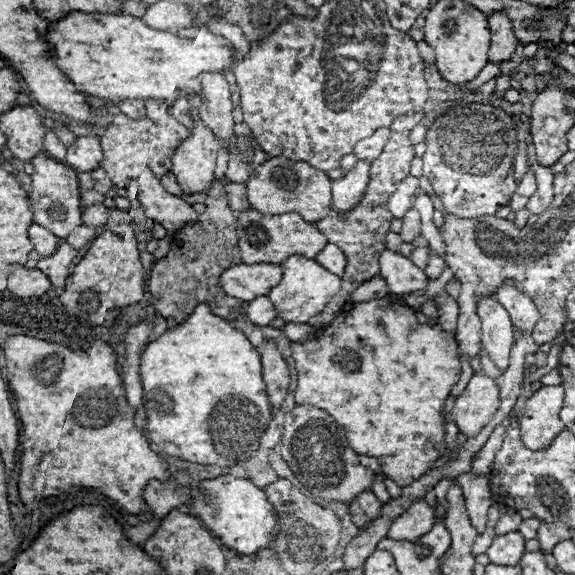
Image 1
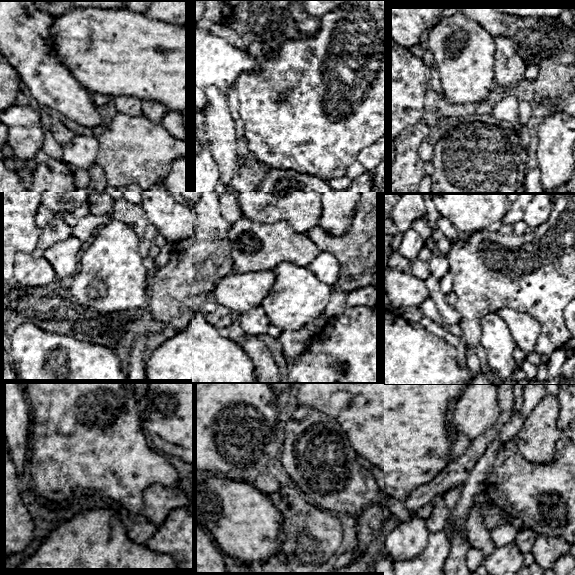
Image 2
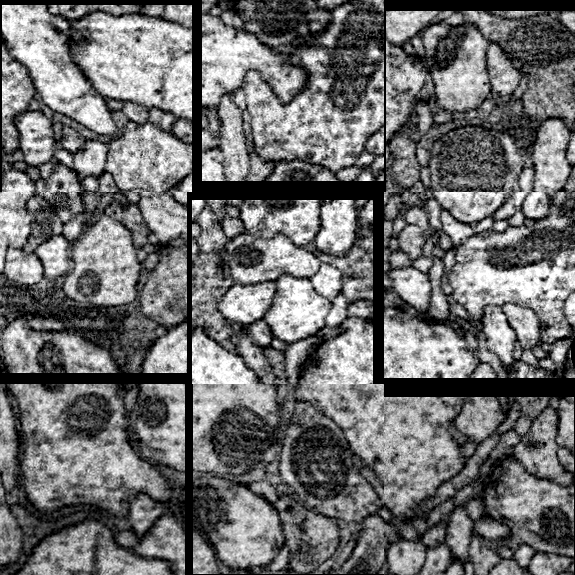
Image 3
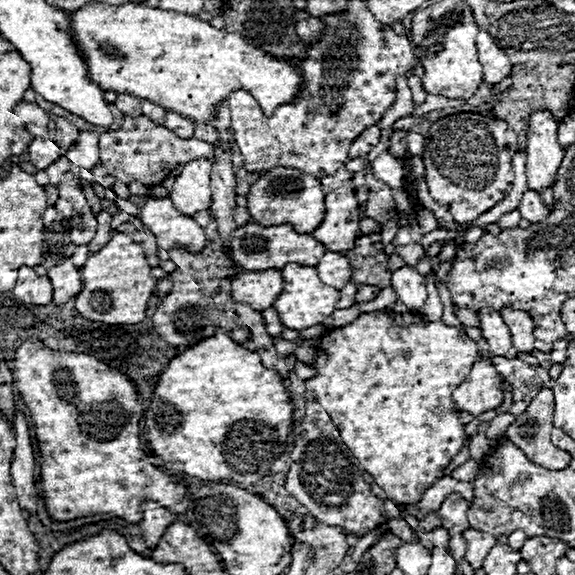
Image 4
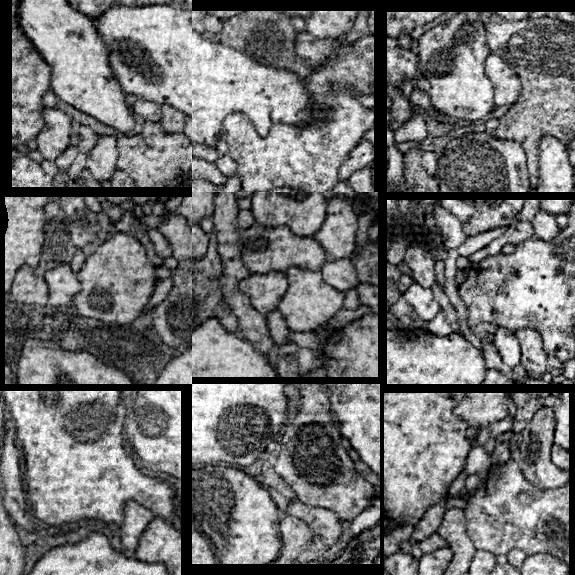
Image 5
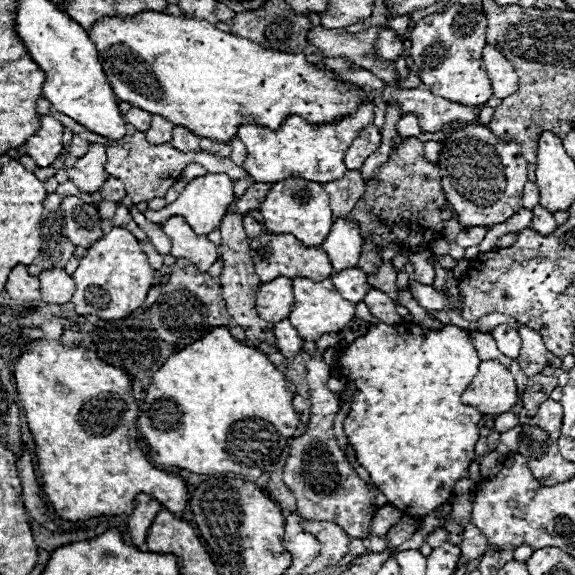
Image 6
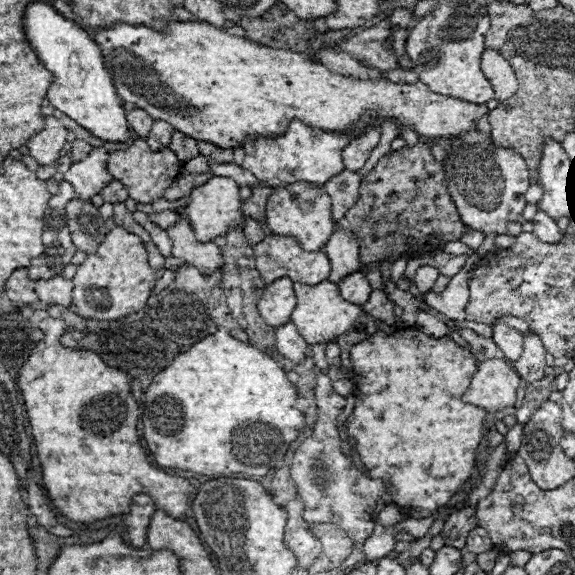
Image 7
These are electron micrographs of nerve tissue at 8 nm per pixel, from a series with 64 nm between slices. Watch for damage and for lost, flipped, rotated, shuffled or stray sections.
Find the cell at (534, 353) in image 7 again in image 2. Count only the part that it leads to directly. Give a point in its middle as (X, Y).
(525, 330)

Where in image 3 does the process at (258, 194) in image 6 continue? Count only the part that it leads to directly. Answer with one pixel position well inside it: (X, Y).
(261, 172)

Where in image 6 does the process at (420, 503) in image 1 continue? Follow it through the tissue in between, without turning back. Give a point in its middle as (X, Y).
(413, 564)

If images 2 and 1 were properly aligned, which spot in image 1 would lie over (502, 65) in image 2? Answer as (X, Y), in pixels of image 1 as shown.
(497, 49)

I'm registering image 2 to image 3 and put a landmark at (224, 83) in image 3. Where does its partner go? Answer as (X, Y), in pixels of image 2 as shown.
(217, 94)

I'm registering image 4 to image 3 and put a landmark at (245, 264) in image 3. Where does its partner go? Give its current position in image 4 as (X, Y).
(249, 250)

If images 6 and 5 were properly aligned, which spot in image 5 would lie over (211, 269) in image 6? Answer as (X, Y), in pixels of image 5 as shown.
(205, 263)

